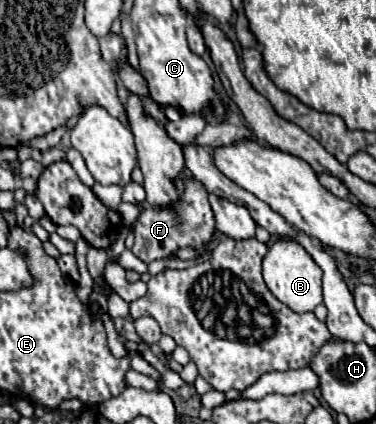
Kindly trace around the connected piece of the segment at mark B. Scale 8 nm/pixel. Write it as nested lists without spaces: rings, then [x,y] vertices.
[[[277,238],[265,258],[263,258],[263,280],[277,300],[289,306],[293,312],[311,312],[317,304],[323,302],[321,294],[321,268],[315,264],[311,254],[291,238]]]

